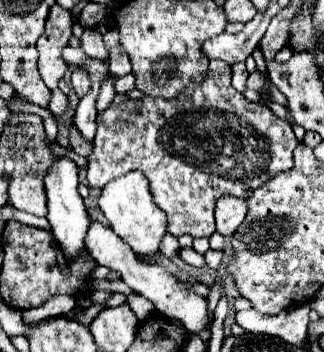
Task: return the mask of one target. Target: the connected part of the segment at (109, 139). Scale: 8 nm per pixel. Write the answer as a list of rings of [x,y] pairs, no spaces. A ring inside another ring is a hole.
[[[210,61],[208,75],[202,83],[190,85],[174,99],[144,97],[130,99],[128,95],[116,95],[108,109],[98,113],[94,137],[94,155],[88,165],[88,185],[102,189],[108,181],[128,171],[142,171],[150,183],[150,193],[156,205],[168,215],[168,233],[180,237],[184,233],[192,237],[210,237],[214,227],[214,203],[222,195],[234,195],[244,199],[250,195],[250,183],[260,187],[274,175],[290,171],[292,151],[298,147],[298,139],[292,127],[278,119],[264,103],[252,103],[230,85],[230,65]]]

